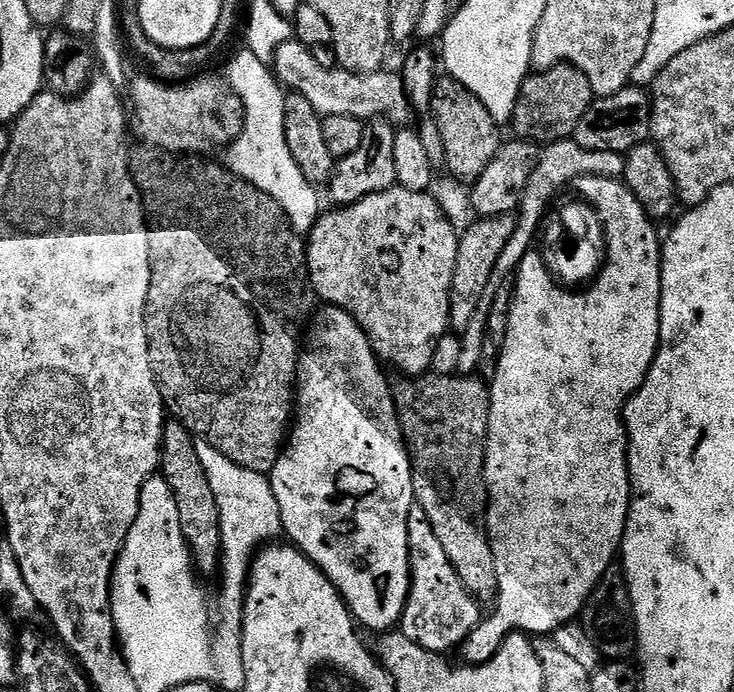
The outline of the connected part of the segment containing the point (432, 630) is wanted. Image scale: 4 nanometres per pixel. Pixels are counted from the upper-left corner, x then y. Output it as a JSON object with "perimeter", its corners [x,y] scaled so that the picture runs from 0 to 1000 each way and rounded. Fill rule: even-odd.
{"perimeter":[[[563,727],[553,749],[553,767],[561,851],[550,868],[550,886],[542,897],[544,912],[583,942],[610,945],[614,936],[616,941],[625,938],[632,923],[654,902],[655,874],[640,858],[629,835],[624,835],[624,824],[619,824],[613,806],[608,806],[608,793],[602,783],[597,783],[597,772],[591,772],[591,760],[586,757],[586,749],[580,749],[580,737],[575,737],[569,727]]]}

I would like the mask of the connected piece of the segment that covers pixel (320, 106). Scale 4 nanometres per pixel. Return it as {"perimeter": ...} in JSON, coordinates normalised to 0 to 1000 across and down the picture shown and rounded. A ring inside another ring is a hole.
{"perimeter":[[[399,55],[381,65],[375,79],[373,108],[388,129],[411,136],[411,142],[417,142],[422,147],[422,153],[428,153],[428,159],[436,169],[454,168],[455,165],[477,165],[477,171],[488,171],[497,176],[505,176],[514,171],[522,171],[530,176],[541,176],[540,173],[550,173],[559,163],[559,149],[556,137],[550,129],[550,111],[541,107],[540,110],[530,101],[519,101],[515,104],[474,104],[470,98],[462,95],[451,95],[436,92],[436,87],[429,74],[418,69],[417,65],[409,62],[407,58]]]}

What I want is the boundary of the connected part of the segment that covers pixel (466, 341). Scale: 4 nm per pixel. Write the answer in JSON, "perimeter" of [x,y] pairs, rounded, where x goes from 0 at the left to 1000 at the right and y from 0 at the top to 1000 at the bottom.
{"perimeter":[[[782,199],[756,202],[753,208],[745,210],[737,218],[736,233],[728,251],[722,251],[722,263],[717,269],[714,285],[706,302],[700,344],[695,344],[689,361],[684,361],[684,373],[678,373],[678,384],[673,384],[673,396],[668,396],[668,413],[662,413],[662,425],[657,425],[657,436],[651,436],[651,454],[646,454],[640,471],[635,471],[635,477],[627,486],[628,512],[623,532],[625,542],[644,542],[650,536],[647,532],[658,523],[659,496],[665,491],[665,455],[669,454],[670,444],[676,439],[676,426],[680,425],[687,403],[692,397],[693,403],[707,389],[711,373],[717,373],[717,367],[725,360],[726,353],[732,351],[733,337],[748,311],[747,299],[751,298],[752,288],[768,270],[770,276],[781,263],[794,262],[802,254],[819,254],[838,260],[849,256],[849,251],[850,225],[846,221],[831,217],[798,217],[793,211],[787,211],[787,205]]]}

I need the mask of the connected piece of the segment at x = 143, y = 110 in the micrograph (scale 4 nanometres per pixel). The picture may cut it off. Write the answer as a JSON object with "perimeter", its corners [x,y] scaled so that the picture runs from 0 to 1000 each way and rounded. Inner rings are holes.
{"perimeter":[[[202,107],[187,116],[184,111],[177,121],[177,173],[184,195],[187,191],[191,202],[207,214],[247,223],[277,223],[292,218],[294,208],[315,210],[330,184],[327,142],[309,114],[283,108],[289,107],[274,107],[248,121],[219,118]]]}

